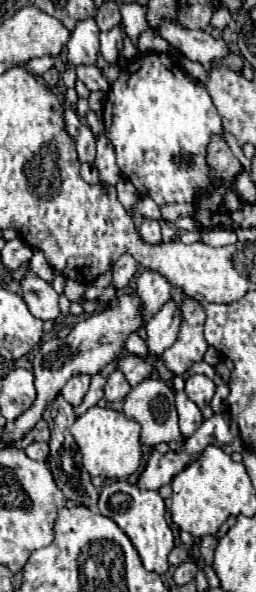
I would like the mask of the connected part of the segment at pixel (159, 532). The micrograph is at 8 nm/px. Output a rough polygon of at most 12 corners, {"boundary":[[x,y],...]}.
{"boundary":[[107,481],[99,513],[113,519],[147,571],[173,549],[157,491]]}

